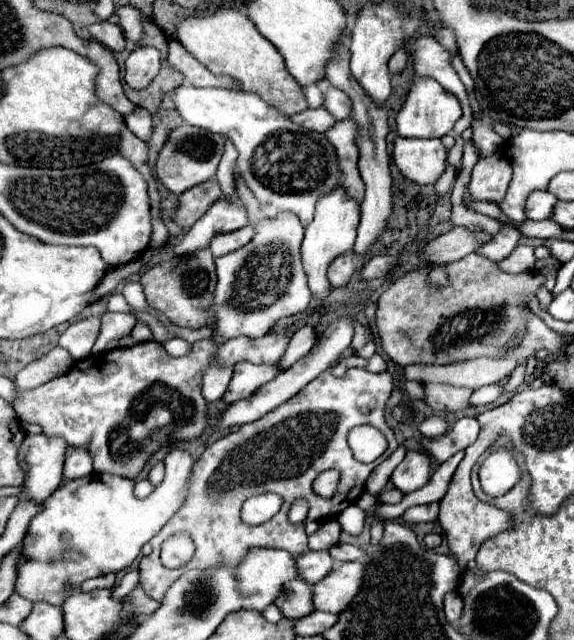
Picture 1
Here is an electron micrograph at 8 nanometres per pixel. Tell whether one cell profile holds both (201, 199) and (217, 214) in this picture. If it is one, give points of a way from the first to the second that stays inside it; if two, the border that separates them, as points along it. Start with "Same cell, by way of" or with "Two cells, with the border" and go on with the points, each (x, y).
Two cells, with the border (184, 231), (190, 230), (194, 223), (201, 219), (204, 213), (208, 212), (212, 205), (215, 205), (223, 198)

